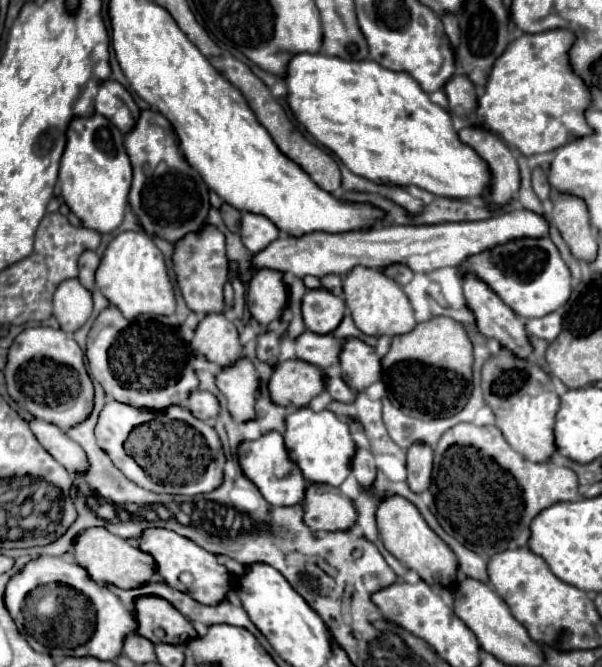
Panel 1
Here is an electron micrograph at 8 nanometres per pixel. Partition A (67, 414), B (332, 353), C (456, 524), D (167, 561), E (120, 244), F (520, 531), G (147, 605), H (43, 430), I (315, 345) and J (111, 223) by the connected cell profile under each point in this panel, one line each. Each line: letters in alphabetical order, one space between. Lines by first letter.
A
B I
C F
D
E
G
H
J

